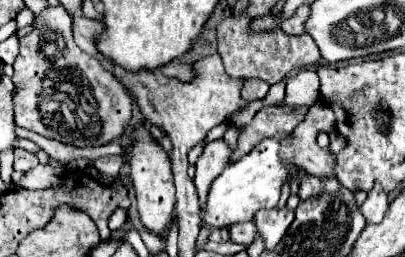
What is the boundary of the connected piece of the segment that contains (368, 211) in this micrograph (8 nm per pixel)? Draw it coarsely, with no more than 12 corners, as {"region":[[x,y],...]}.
{"region":[[375,184],[361,212],[367,224],[379,224],[389,200],[381,184]]}

